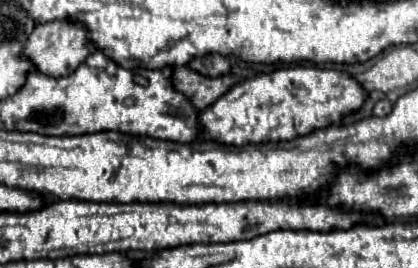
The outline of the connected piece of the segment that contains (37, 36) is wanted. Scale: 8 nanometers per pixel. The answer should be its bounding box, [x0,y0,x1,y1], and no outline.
[24,21,90,77]

